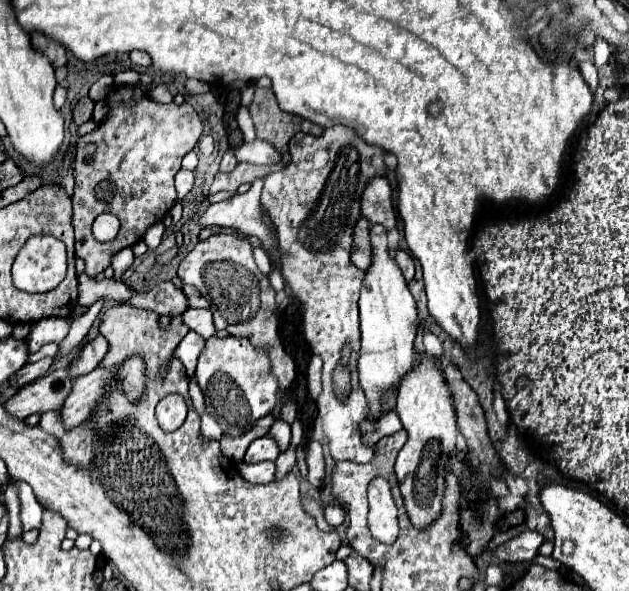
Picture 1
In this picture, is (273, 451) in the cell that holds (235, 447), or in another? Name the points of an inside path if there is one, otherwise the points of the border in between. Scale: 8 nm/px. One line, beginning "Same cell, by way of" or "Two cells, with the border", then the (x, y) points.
Two cells, with the border (243, 462), (244, 455), (246, 455), (246, 451), (248, 450), (250, 443), (258, 439), (258, 437), (267, 434)

